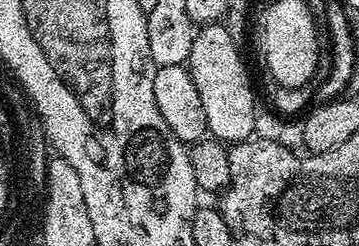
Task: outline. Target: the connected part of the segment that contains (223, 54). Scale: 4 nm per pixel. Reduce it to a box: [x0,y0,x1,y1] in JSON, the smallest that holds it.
[188,22,255,144]

